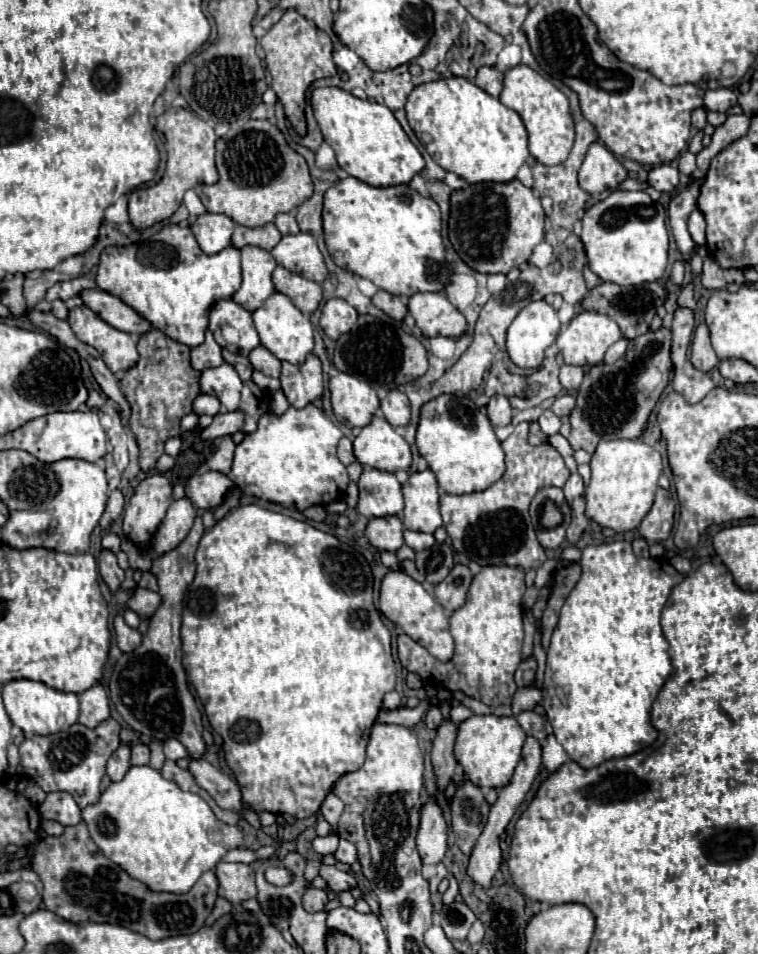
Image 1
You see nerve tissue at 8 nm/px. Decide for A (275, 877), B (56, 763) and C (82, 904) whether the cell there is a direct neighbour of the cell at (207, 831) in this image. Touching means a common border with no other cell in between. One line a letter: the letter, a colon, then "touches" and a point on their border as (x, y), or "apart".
A: apart
B: touches (94, 802)
C: touches (135, 877)

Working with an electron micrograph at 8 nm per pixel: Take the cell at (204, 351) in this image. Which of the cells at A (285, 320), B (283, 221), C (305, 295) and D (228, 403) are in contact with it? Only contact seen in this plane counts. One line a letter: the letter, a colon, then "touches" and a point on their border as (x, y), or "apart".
A: apart
B: apart
C: apart
D: touches (213, 367)

